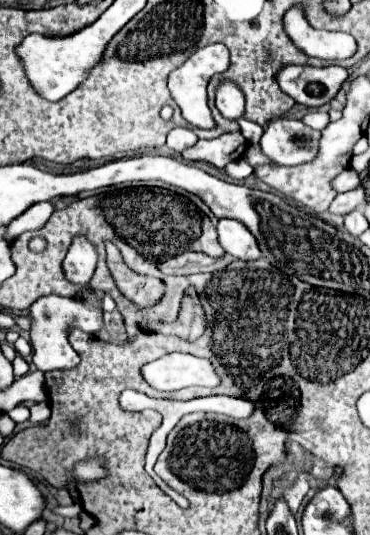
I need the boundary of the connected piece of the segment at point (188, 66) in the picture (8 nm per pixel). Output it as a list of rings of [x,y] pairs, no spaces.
[[[211,44],[197,50],[183,66],[169,74],[169,90],[184,119],[197,128],[215,128],[215,120],[207,106],[207,84],[215,74],[225,72],[229,66],[229,50],[223,44]]]

